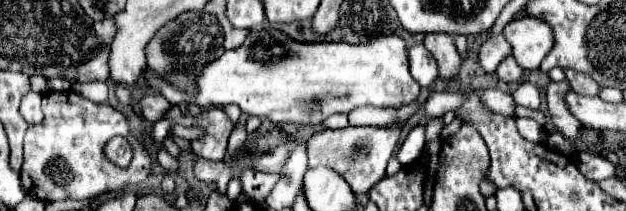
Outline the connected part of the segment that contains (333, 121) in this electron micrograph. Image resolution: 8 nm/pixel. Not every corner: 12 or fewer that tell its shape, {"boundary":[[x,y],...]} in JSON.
{"boundary":[[333,114],[321,126],[321,130],[347,128],[345,114]]}

